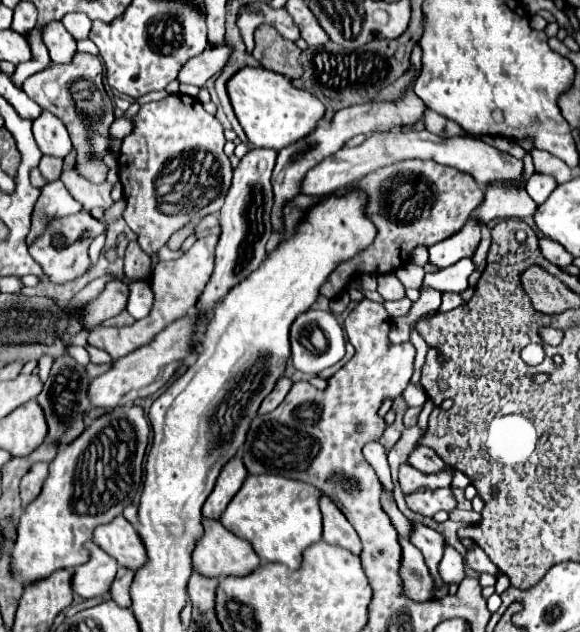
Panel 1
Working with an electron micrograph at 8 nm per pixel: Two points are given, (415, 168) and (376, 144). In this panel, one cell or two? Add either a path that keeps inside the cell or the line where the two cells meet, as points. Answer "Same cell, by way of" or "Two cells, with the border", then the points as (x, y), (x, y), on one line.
Two cells, with the border (360, 181), (378, 169), (406, 159), (432, 160), (436, 161), (437, 164), (455, 169)

